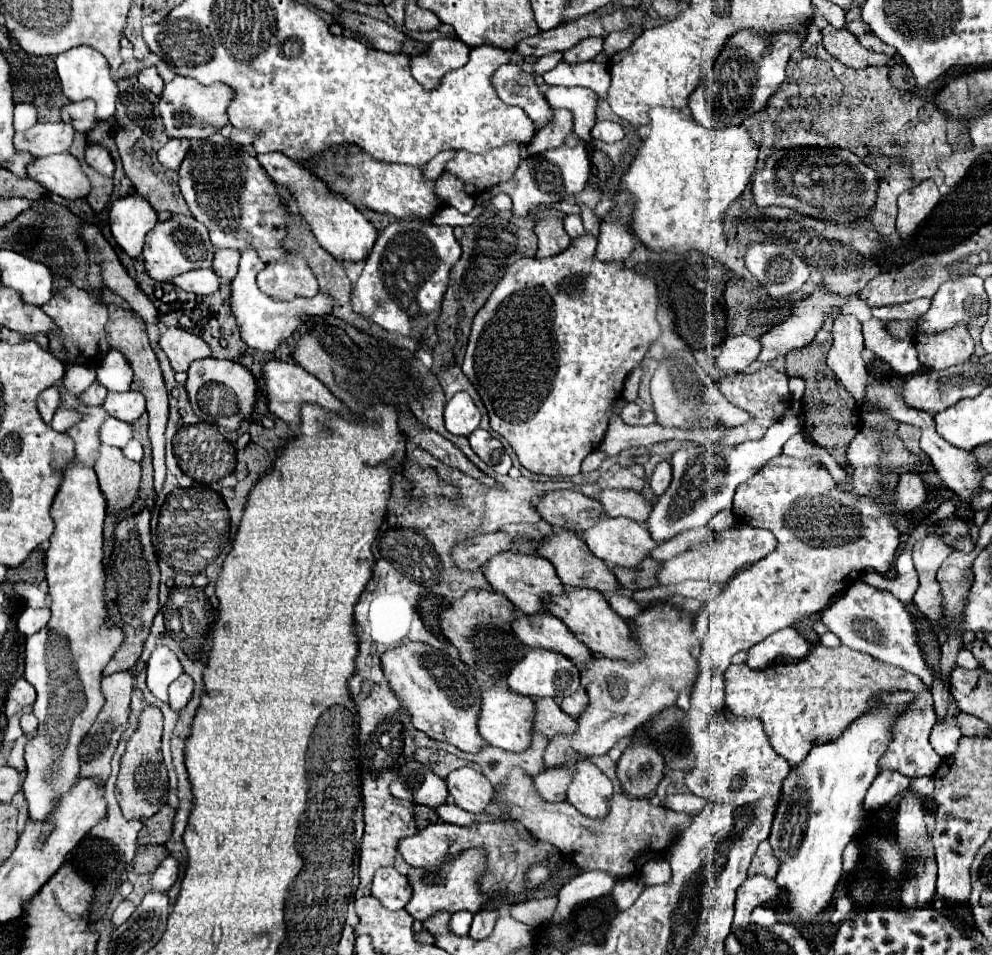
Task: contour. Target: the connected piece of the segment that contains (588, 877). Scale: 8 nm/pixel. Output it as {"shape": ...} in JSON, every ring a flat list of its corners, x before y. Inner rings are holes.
{"shape":[[601,870,581,872,579,876,575,876,569,884,565,884,559,890,559,904,551,916,549,926,563,924,571,916,571,912,577,904,611,894,615,882,617,882,617,878,611,878,611,876,607,876,607,872,601,872]]}

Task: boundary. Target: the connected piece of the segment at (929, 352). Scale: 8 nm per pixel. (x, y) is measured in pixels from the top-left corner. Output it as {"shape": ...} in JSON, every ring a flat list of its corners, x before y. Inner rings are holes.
{"shape":[[959,324,943,334,915,334,915,346,923,366,943,370,967,362,973,356,975,342,969,336,967,326]]}

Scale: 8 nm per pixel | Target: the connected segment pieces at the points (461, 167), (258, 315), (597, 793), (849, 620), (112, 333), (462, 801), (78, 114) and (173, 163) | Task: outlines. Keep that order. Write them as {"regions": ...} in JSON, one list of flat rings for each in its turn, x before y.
{"regions":[[[507,144,503,148,495,148,485,154,471,154,465,150,455,152,455,158,447,162,445,170,459,176,465,184,467,194,479,196,489,186,499,182,507,182,521,160,521,146]],[[253,250,241,252,239,274,231,282,231,312,233,312,235,320,237,320,237,326,239,326,239,332,241,332,241,340,249,348,263,350,263,352,277,352,279,346,289,336,293,336,309,318,331,314,335,302,333,302,331,294,327,294,327,292,319,292,313,298,297,298,297,300,291,300,291,302,277,302,277,300,265,296,255,284,255,276,263,268,265,268,265,264,259,262,259,256]],[[583,758,569,760,563,766,575,768,567,800,587,818,605,818,613,796,611,780,595,764]],[[857,580,853,586,849,586,849,590,845,592,845,596,841,596,839,600,835,600,823,612,821,622,835,636,839,636,839,640,845,646,849,646,851,650,869,654,871,658,875,658,875,660,879,660,883,664,899,666,905,672,911,672,917,678,921,678,927,688,933,686,935,674,929,668,929,664,925,662,923,650,919,648,917,630,915,630,915,624,911,620,911,614,907,612,905,604,901,600,897,600,891,592,873,588,873,586]],[[107,306,109,310,109,322,105,326,107,342,111,348,125,354,125,358,131,362,135,370,135,378,131,384,131,390,139,390,147,398,147,414,149,414,149,438,153,446,153,468,155,468,155,492,161,492,165,482,165,426,169,418,169,406,167,406,167,390,163,382,163,374,159,368,159,360,149,344,145,322,133,312,119,306]],[[463,766,451,772,445,782,449,786,453,804,471,814,485,812,487,806,493,802,493,784,475,768]],[[83,100,83,102,71,102,69,106,61,108,63,122,71,124,79,132,89,132,97,124,97,114,95,114,95,102]],[[171,138,171,140,157,152,159,162,161,162,163,166,167,166,167,168,177,170,177,168,181,166,181,162,183,162,183,158,185,158,189,146,191,146,189,140,177,140,177,138]]]}

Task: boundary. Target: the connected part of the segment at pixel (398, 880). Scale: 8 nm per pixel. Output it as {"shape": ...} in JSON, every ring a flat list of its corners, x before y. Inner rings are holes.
{"shape":[[393,866,381,868,371,886,371,894,389,910,401,910,411,900,411,884,407,876,401,876]]}

